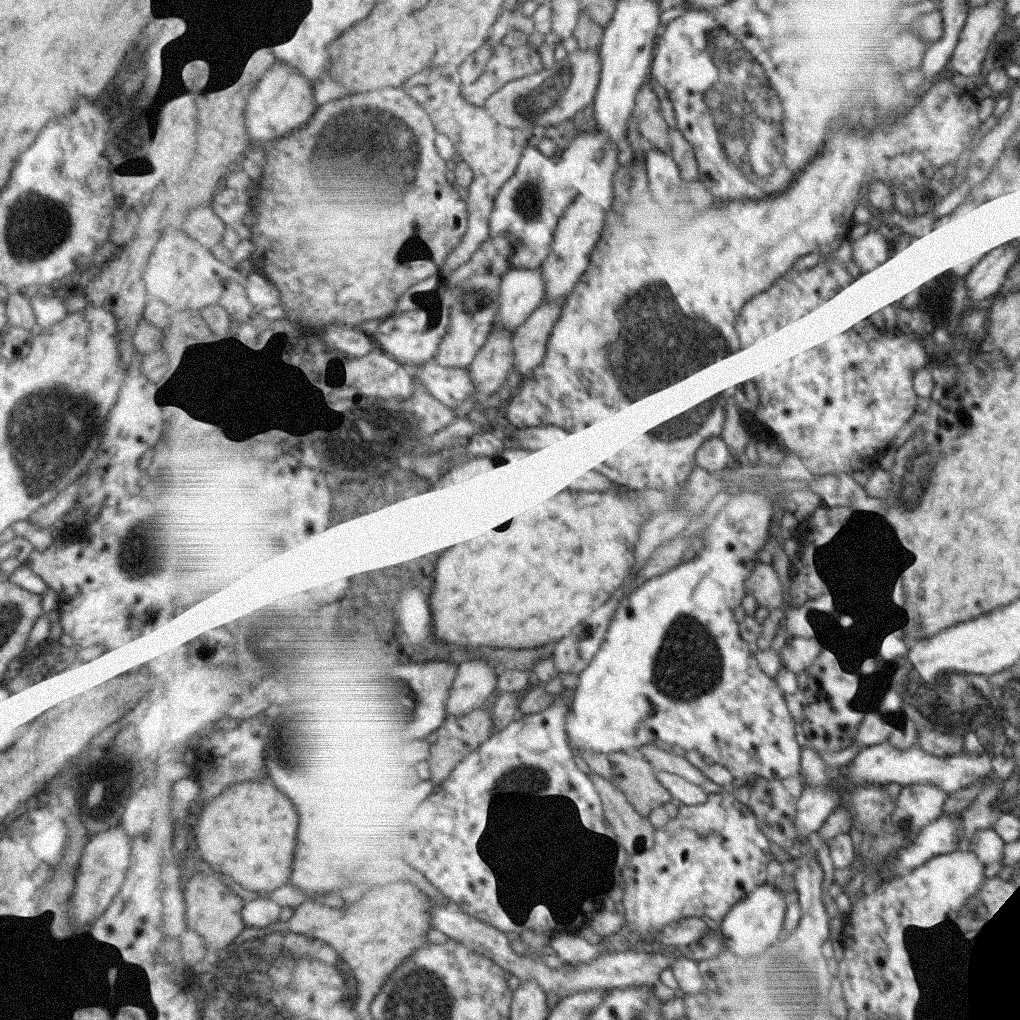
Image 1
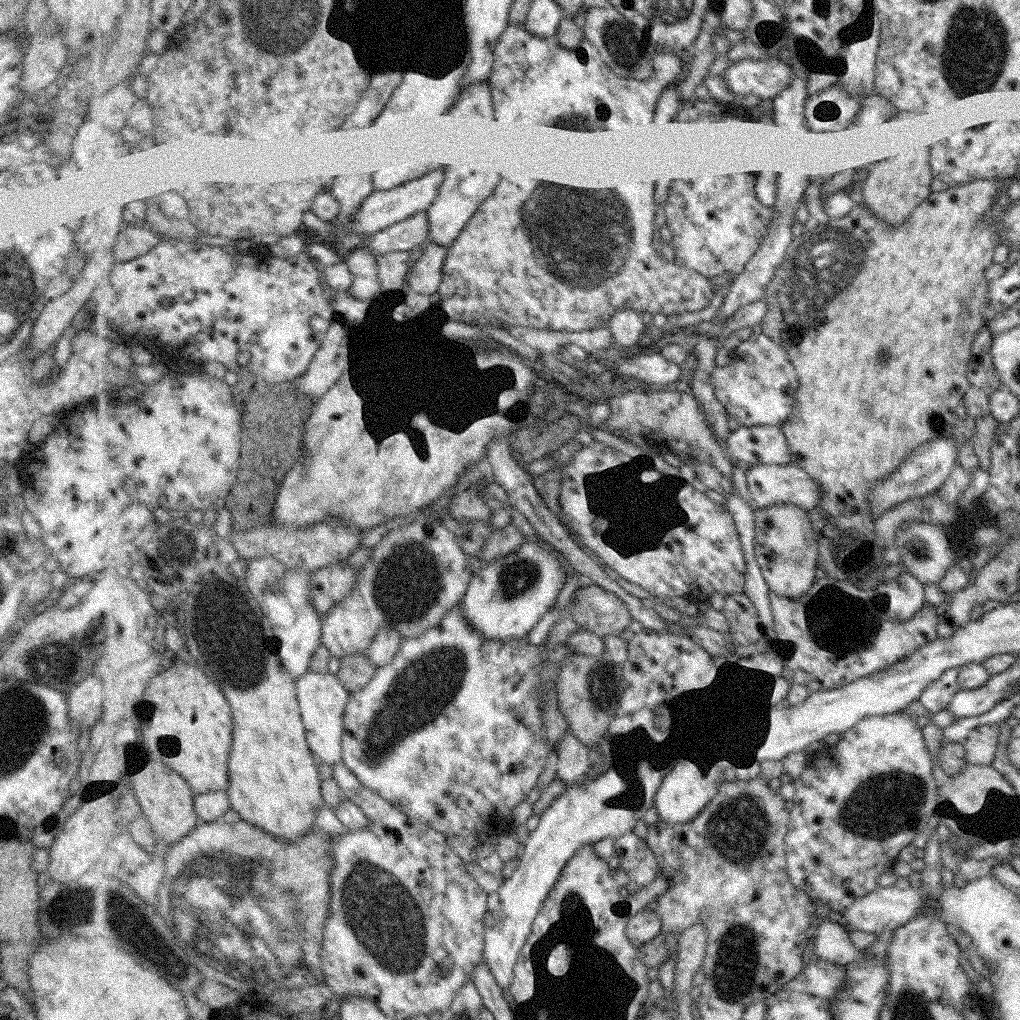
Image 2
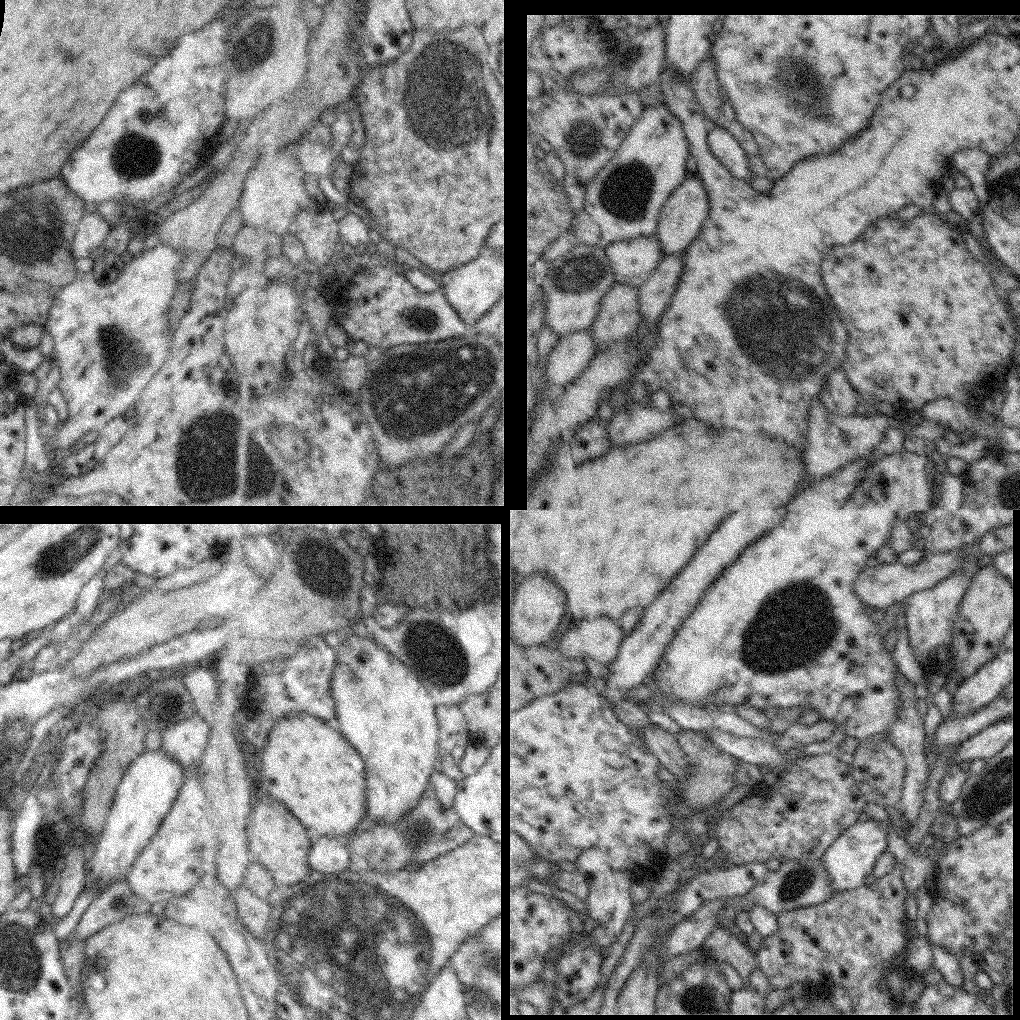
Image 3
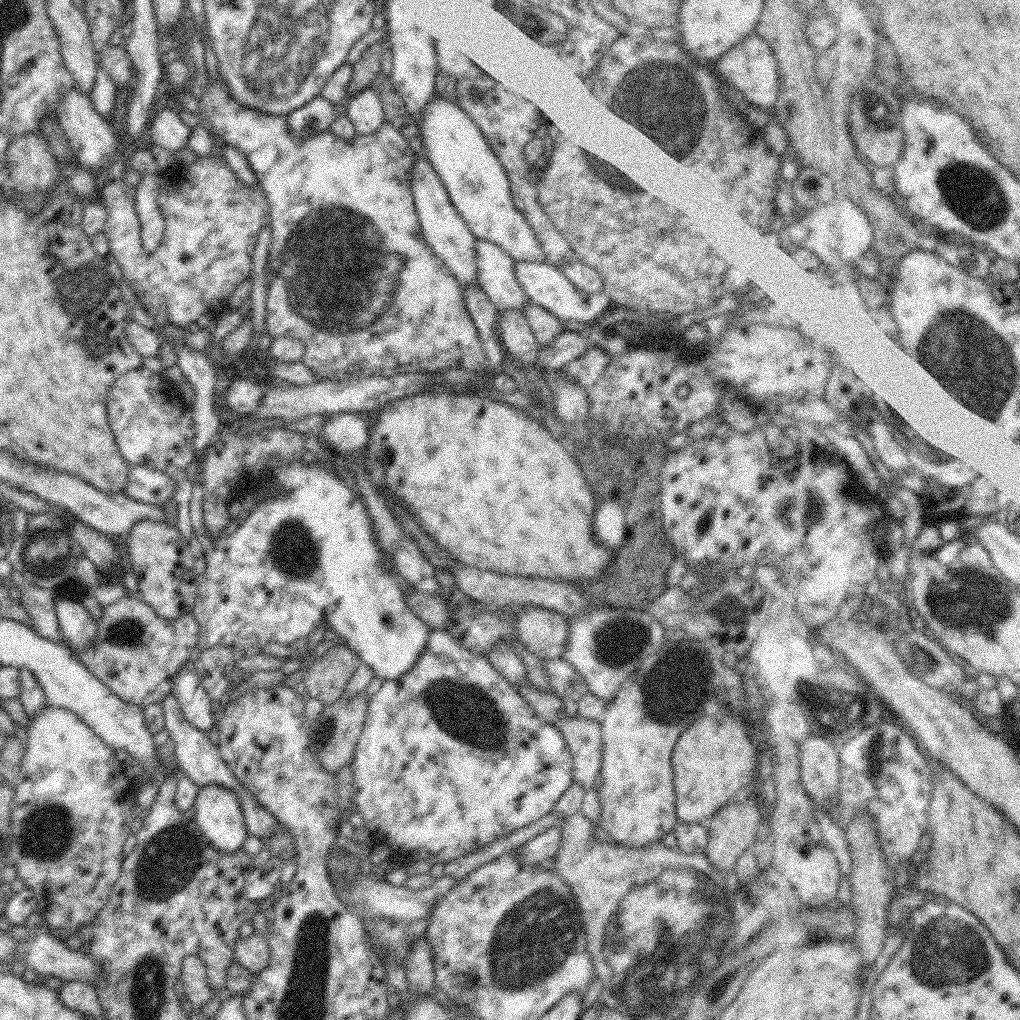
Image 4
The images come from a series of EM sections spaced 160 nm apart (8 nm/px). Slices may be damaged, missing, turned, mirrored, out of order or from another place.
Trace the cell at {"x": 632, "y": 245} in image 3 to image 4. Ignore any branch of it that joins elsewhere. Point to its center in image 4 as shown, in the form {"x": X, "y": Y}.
{"x": 495, "y": 268}

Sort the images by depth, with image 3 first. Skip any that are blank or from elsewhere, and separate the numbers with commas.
3, 1, 4, 2

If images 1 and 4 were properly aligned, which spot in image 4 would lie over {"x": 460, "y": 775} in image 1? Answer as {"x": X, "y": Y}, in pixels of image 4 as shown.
{"x": 522, "y": 708}

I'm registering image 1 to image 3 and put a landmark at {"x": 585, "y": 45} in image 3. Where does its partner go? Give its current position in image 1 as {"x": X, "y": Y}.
{"x": 522, "y": 64}

